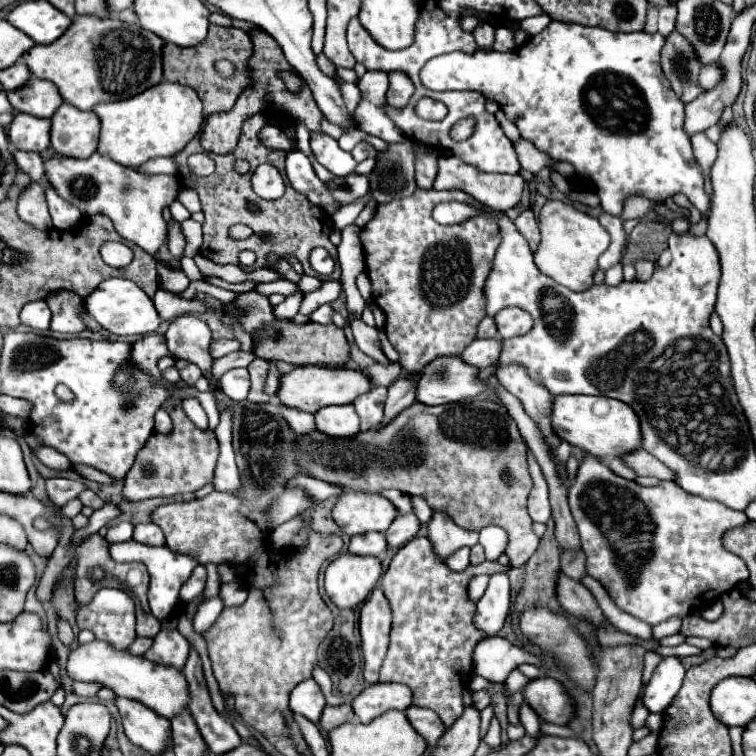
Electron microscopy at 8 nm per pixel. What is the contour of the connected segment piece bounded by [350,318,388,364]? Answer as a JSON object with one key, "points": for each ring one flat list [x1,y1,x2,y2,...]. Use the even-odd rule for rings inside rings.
{"points":[[354,318,350,320,350,328,354,332,354,340,358,344,358,348,372,356,376,362,388,362,388,358,382,354,380,350,380,342,378,342,378,328,372,328,372,326,366,326,360,318]]}

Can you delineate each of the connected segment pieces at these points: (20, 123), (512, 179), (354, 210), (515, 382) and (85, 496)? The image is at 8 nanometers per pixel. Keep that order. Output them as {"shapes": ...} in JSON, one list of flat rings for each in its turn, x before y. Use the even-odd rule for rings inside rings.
{"shapes":[[[16,114,10,126,10,142,20,150,44,152,50,146,50,126,48,118]],[[440,156,440,168,434,180,434,190,462,190,466,194,470,194,472,198,476,198,478,202,490,206,492,210,498,212,506,212,508,208,516,206,520,202,520,194,522,194,522,184,524,180,520,178,520,174,486,174,476,170,474,166,458,160,456,156]],[[370,191,366,196,359,198,356,202,347,204,332,216,334,228,338,230,344,229,346,226,355,223,361,209,372,199]],[[522,364,500,366,496,370,496,376,498,376,500,384,506,386,506,390,514,392,522,400,526,412,530,412,530,416,534,416,534,420,538,420,538,426,542,428,542,432,546,432,546,436,550,436,550,448,556,448,560,444,560,440,558,440,558,436,554,436,554,432,550,428,552,394,548,392,548,388,534,382]],[[86,489,81,492,79,495,79,499,84,506,88,506,93,510,98,510,105,504,105,502,90,489]]]}

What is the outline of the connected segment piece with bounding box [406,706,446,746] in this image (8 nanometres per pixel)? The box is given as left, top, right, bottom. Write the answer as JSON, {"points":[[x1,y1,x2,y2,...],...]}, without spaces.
{"points":[[410,706,406,710,406,716,410,720,410,724,414,726,414,730,418,734,422,734,430,746,434,746,438,742,438,738,444,734,444,724,442,720,436,716,436,712,428,710,428,708,420,708,420,706]]}

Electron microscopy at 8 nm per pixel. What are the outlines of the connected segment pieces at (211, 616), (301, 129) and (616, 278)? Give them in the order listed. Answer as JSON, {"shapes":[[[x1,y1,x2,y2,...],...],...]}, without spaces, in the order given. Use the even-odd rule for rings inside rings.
{"shapes":[[[214,596,214,598,208,598,206,602,202,602,198,606,198,612,196,612,196,618,194,618,194,630,198,634,206,632,216,622,222,608,224,608,224,604,222,604,220,596]],[[296,122,294,124,294,128,296,128,296,140,298,140,298,150,300,152,304,152,306,156,310,156,312,154,312,150,310,150,310,146,308,146,308,136,310,136,310,132,308,132,308,128,302,124,302,122]],[[621,263,614,265,605,272,605,284,609,286,617,286,623,280,623,266]]]}

